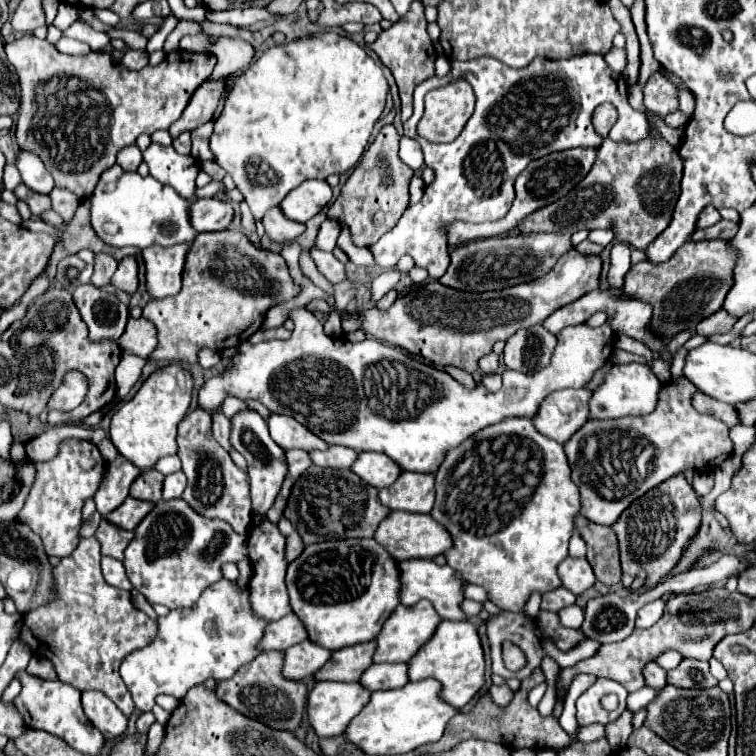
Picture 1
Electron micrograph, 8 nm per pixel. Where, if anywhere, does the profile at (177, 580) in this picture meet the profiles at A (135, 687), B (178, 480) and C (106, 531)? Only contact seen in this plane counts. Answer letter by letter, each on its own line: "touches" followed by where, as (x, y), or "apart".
A: touches (198, 598)
B: touches (171, 498)
C: touches (126, 546)

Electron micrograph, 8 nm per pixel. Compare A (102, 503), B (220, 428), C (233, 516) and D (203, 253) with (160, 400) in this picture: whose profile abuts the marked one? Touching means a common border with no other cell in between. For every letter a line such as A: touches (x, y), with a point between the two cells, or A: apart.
A: touches (130, 462)
B: apart
C: touches (176, 433)
D: touches (176, 362)

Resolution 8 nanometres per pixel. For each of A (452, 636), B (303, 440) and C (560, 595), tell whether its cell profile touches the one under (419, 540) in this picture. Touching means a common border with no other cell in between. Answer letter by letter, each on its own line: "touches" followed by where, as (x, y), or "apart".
A: apart
B: apart
C: apart

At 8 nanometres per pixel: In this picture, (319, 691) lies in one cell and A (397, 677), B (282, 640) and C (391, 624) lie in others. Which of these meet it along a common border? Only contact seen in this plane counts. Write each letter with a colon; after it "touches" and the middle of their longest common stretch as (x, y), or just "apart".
A: touches (364, 688)
B: apart
C: apart

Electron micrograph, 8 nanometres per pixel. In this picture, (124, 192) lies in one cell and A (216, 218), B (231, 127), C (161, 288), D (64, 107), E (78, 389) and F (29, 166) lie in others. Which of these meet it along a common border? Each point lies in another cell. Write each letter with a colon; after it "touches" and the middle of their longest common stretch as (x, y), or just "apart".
A: touches (189, 219)
B: apart
C: touches (166, 246)
D: touches (99, 177)
E: apart
F: apart

